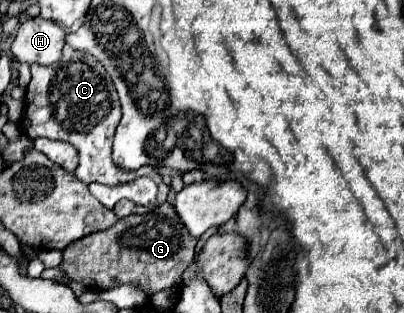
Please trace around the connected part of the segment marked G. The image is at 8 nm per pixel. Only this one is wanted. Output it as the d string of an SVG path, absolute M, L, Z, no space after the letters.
M170 201L156 207L146 215L128 215L114 227L98 233L90 233L80 241L68 245L62 253L60 269L70 281L84 283L88 289L112 289L124 283L140 285L148 295L156 291L176 287L182 283L182 275L194 261L196 239L180 221Z

